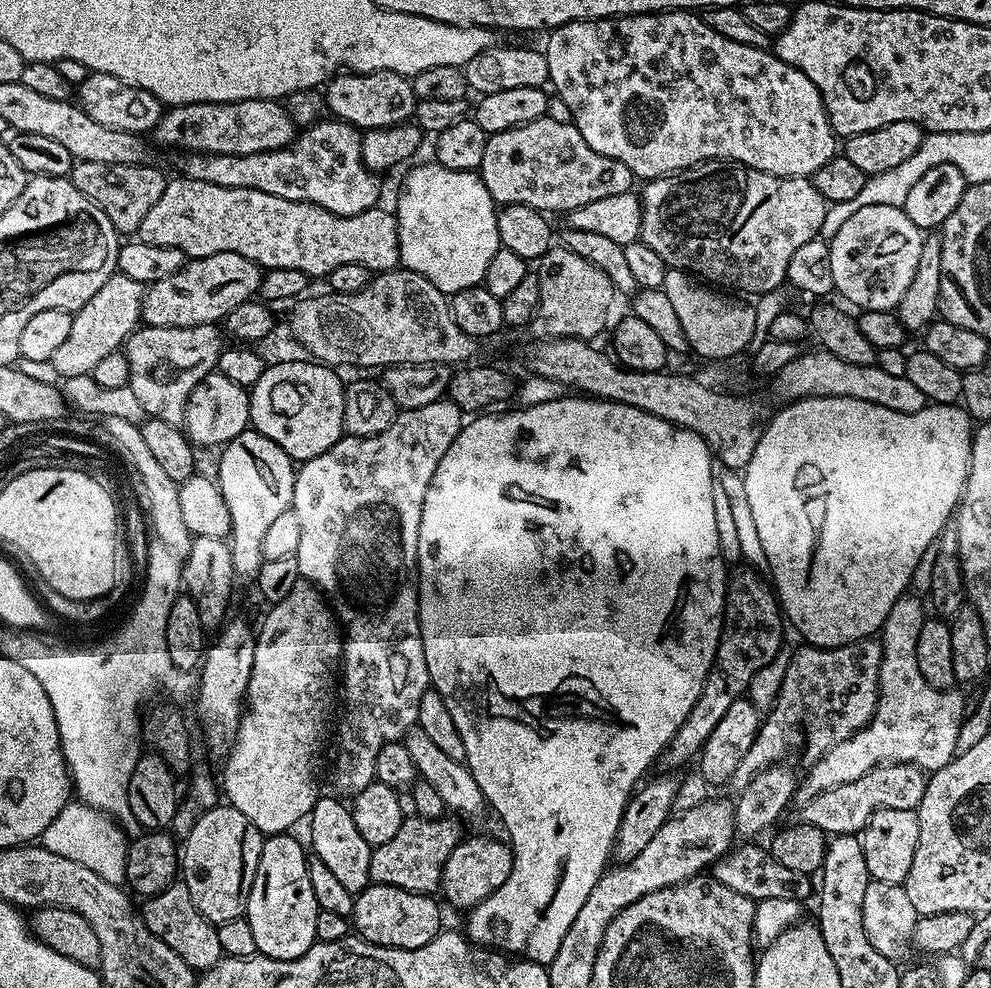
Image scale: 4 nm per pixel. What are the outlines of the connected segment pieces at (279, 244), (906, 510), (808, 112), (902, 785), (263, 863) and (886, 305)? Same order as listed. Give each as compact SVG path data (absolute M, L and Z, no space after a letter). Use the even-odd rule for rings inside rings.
M185 175L179 179L169 179L166 190L162 190L162 198L158 198L158 202L154 202L154 207L146 213L146 218L142 218L139 239L154 246L174 246L174 250L182 250L188 258L223 252L242 254L242 258L256 261L261 269L302 270L309 278L327 277L338 266L347 264L361 264L376 274L395 269L400 264L396 218L391 211L383 212L383 207L377 206L357 216L336 216L317 204L278 198L262 190L214 186L210 182L191 180Z
M808 396L804 400L793 400L785 403L784 408L769 424L763 425L760 441L754 450L754 458L750 458L750 462L743 468L742 475L746 482L746 495L750 501L750 510L754 517L754 523L758 529L762 541L762 550L766 550L766 562L768 563L767 571L772 572L770 575L771 583L774 585L774 591L783 615L786 617L787 623L792 624L805 636L809 645L817 648L837 648L843 644L849 644L855 640L863 640L871 637L873 634L879 633L884 627L884 619L886 614L890 614L890 610L894 606L894 602L902 595L905 595L906 589L911 585L912 575L918 566L918 562L922 558L922 554L926 554L935 545L936 539L940 537L940 531L953 519L956 512L960 496L964 492L964 483L968 480L968 463L972 457L972 433L974 431L974 421L959 403L954 404L934 404L929 403L922 410L918 410L914 414L902 414L894 410L886 410L886 406L874 406L870 402L862 402L854 398L838 398L837 396Z
M673 10L671 12L647 12L637 16L613 16L602 20L575 20L551 29L547 33L548 45L542 51L548 63L548 79L555 95L570 106L571 123L586 138L586 146L598 150L606 158L614 158L631 170L633 177L644 176L645 181L658 176L668 176L672 172L680 172L684 168L692 168L705 160L732 160L736 164L744 164L747 168L762 170L775 176L811 176L838 152L838 137L828 121L828 111L820 97L818 86L802 74L794 66L782 62L771 51L754 46L742 46L738 42L730 42L718 30L710 30L710 26L695 11Z
M894 763L880 764L872 768L870 772L862 774L854 782L846 782L842 786L834 786L834 790L826 790L818 794L810 802L806 802L800 809L799 819L810 826L818 826L829 837L854 836L863 833L864 828L870 822L870 818L878 810L915 810L920 807L920 799L925 793L927 777L925 773L913 764Z
M272 834L265 839L262 854L258 858L258 870L254 886L250 890L246 913L259 955L269 956L275 960L296 960L302 954L306 954L306 950L310 950L312 944L317 943L316 919L320 907L314 898L314 890L310 887L308 861L309 857L304 856L303 846L292 837L292 834Z
M862 206L858 214L853 214L846 218L846 222L842 222L842 230L838 230L838 234L830 240L830 274L834 274L835 291L841 292L850 303L857 304L857 309L865 312L895 309L918 270L918 254L922 254L924 238L925 233L914 226L914 222L910 222L903 208Z

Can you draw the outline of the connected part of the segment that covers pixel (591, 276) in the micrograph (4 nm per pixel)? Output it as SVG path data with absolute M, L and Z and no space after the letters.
M553 246L540 257L534 274L538 278L540 301L536 315L532 317L530 332L536 338L559 338L569 336L575 340L591 341L604 328L608 311L612 308L614 289L610 278L598 266L586 262L574 250L563 246Z

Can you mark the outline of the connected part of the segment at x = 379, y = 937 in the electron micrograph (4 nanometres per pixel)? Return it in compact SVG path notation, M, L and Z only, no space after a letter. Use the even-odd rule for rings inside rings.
M369 883L367 888L355 893L350 924L355 935L367 944L383 948L397 948L398 950L418 950L422 946L426 946L426 942L430 942L435 936L440 935L442 931L440 908L432 899L431 895L423 892L402 890L398 886L390 886L389 884Z

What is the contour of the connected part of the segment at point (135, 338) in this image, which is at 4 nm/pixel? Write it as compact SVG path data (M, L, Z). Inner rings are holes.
M199 324L193 328L144 326L133 332L122 348L130 370L128 388L133 398L148 411L149 417L183 425L188 395L202 378L214 371L226 344L223 339L225 337L216 324Z

